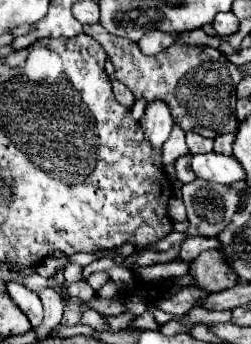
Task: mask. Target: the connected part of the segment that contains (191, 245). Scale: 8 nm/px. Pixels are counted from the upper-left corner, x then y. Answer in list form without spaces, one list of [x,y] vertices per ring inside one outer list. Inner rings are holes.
[[[191,236],[191,238],[187,238],[183,244],[181,244],[181,260],[185,260],[185,262],[191,262],[191,260],[195,260],[201,252],[205,252],[205,250],[215,250],[215,248],[219,248],[219,238],[217,236],[213,236],[213,238],[203,238],[203,236]]]

